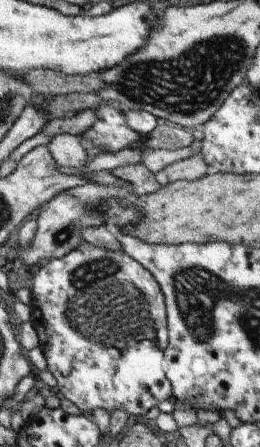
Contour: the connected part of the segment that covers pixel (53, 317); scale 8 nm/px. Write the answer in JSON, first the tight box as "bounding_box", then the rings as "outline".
{"bounding_box":[31,242,172,416],"outline":[[[81,242],[79,248],[69,252],[61,258],[51,258],[47,264],[43,264],[35,274],[33,274],[33,288],[31,289],[32,308],[31,321],[37,330],[39,344],[42,348],[45,360],[47,360],[47,370],[53,374],[57,380],[57,388],[62,394],[62,398],[73,402],[83,414],[93,412],[98,408],[103,410],[125,410],[129,415],[141,416],[149,409],[157,407],[163,400],[172,396],[172,384],[166,375],[164,352],[168,345],[167,312],[165,296],[159,286],[159,282],[153,278],[149,270],[143,268],[139,262],[133,260],[129,254],[123,250],[107,250],[103,246],[93,246],[89,242]]]}

